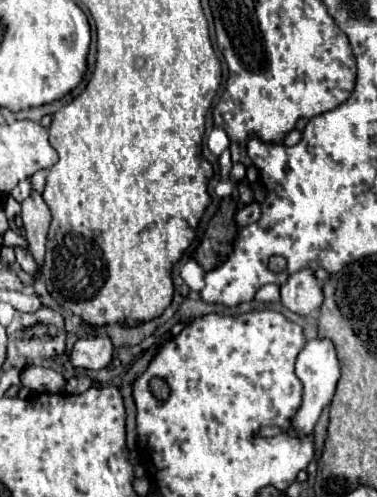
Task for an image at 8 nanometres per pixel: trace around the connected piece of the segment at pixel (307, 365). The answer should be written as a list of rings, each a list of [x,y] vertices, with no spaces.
[[[330,339],[308,341],[296,357],[296,375],[304,385],[304,401],[302,401],[302,407],[298,409],[298,413],[292,417],[288,433],[294,437],[306,437],[306,435],[312,435],[314,423],[318,421],[322,409],[330,403],[334,389],[336,389],[336,383],[340,379],[340,365],[338,365],[332,341]]]

